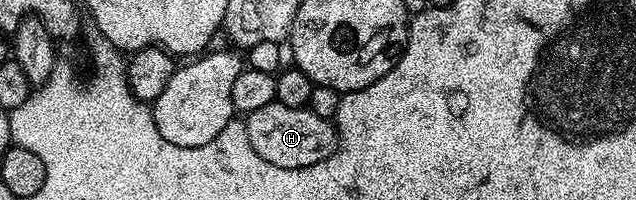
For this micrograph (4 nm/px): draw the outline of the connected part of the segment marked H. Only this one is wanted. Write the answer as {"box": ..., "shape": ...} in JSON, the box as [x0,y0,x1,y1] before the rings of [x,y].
{"box":[246,99,338,169],"shape":[[[275,99],[268,107],[252,111],[246,118],[246,130],[252,139],[252,147],[260,159],[268,159],[276,167],[307,169],[331,157],[338,147],[338,130],[329,117],[321,117],[309,107],[297,109],[284,107]]]}

